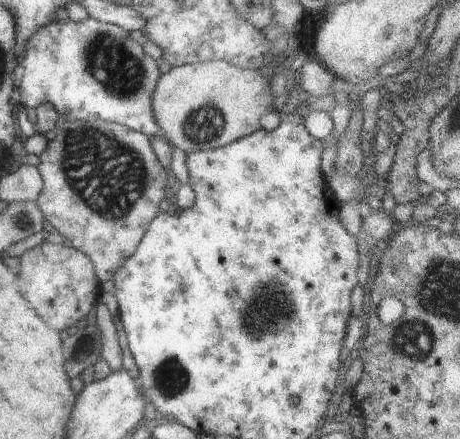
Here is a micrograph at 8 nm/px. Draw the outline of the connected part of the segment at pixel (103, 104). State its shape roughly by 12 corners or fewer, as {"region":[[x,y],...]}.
{"region":[[127,29],[35,31],[19,104],[162,136],[161,75]]}

